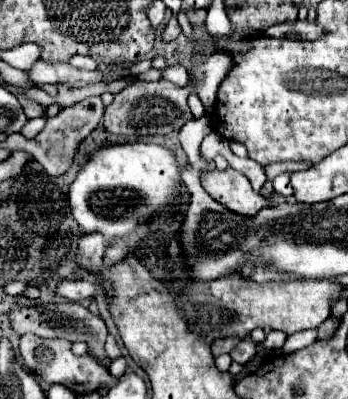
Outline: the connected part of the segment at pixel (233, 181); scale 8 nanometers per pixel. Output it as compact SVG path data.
M232 167L224 171L202 171L200 183L216 201L220 201L224 207L240 215L254 215L264 205L268 205L268 199L252 191L248 177Z

